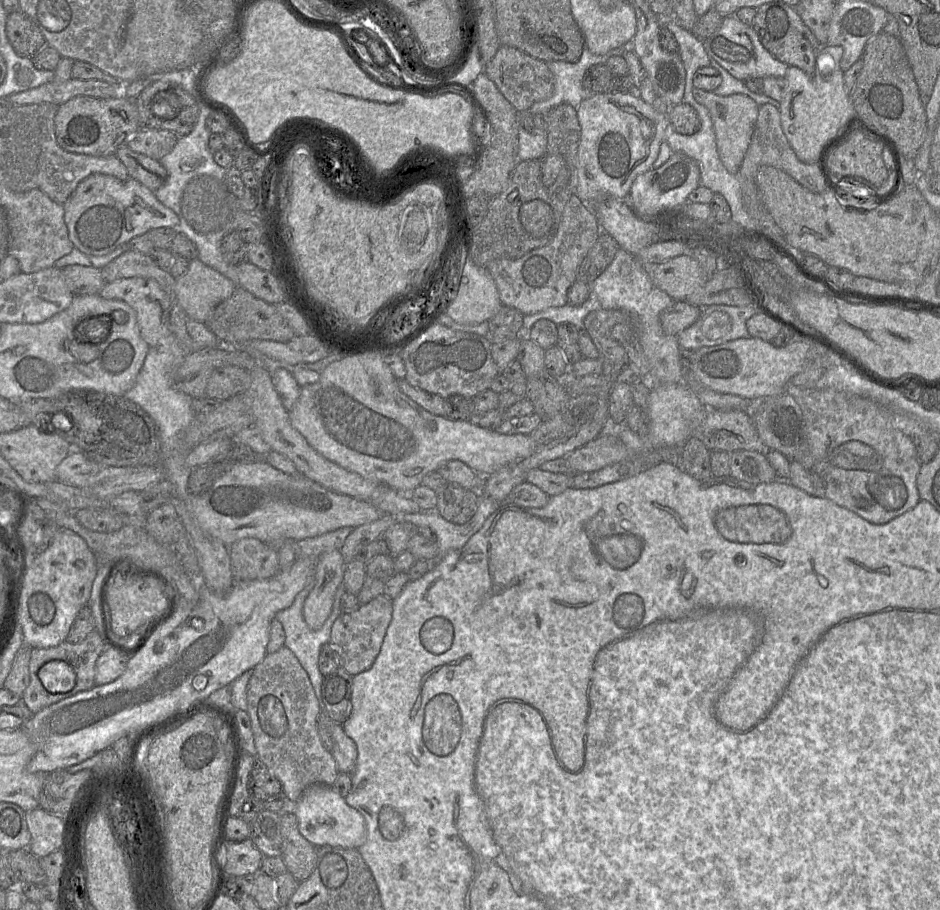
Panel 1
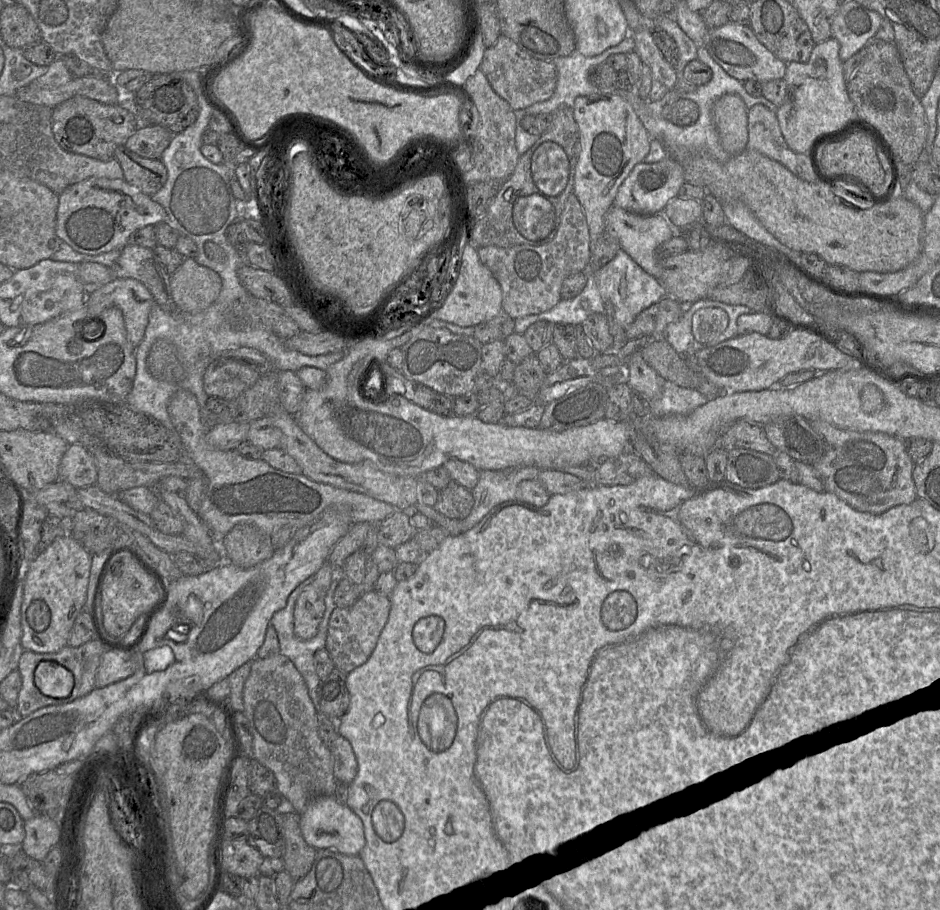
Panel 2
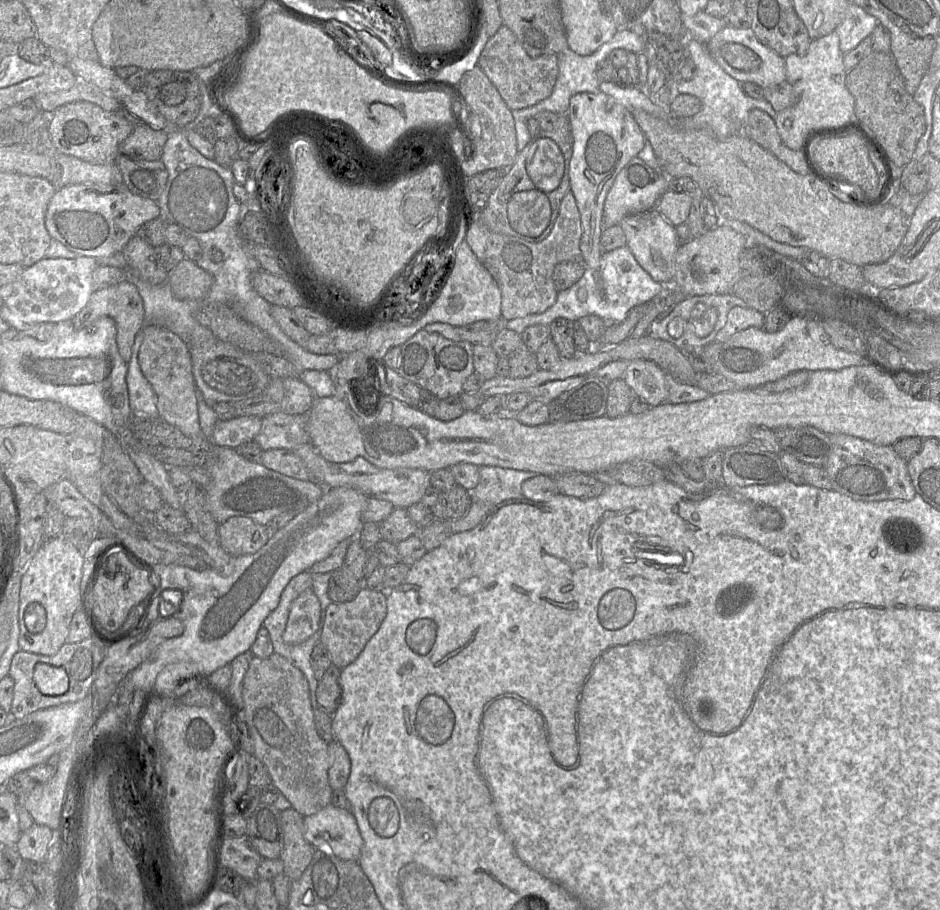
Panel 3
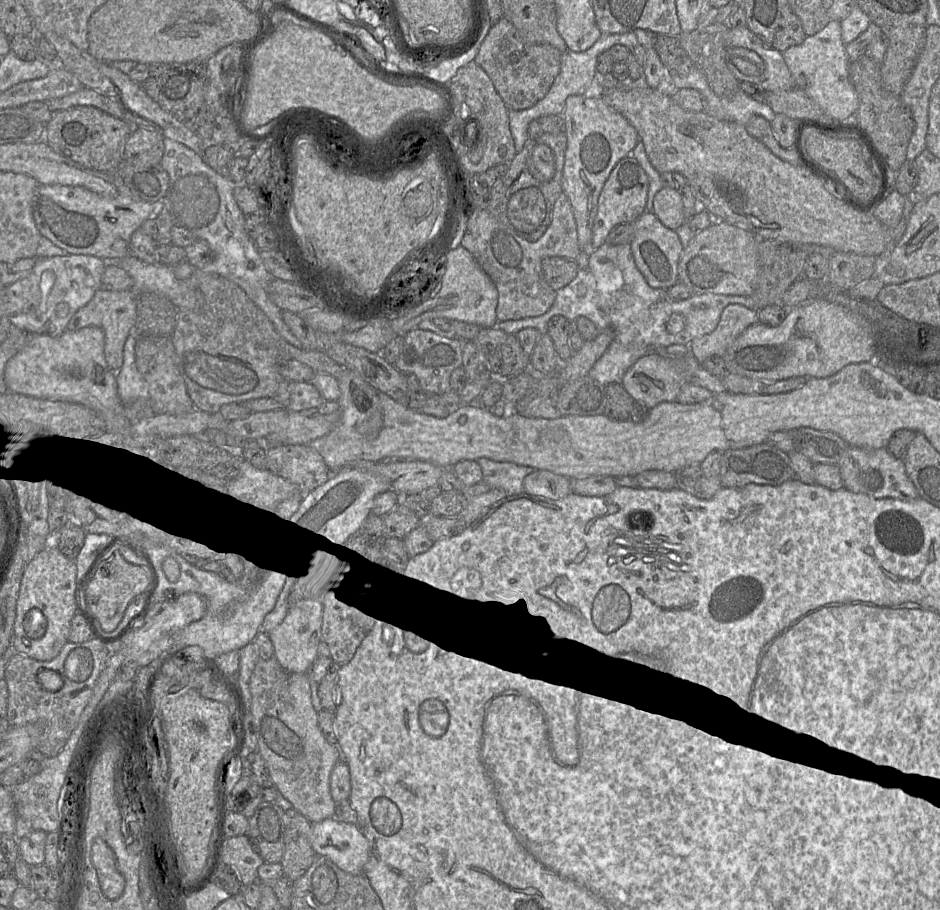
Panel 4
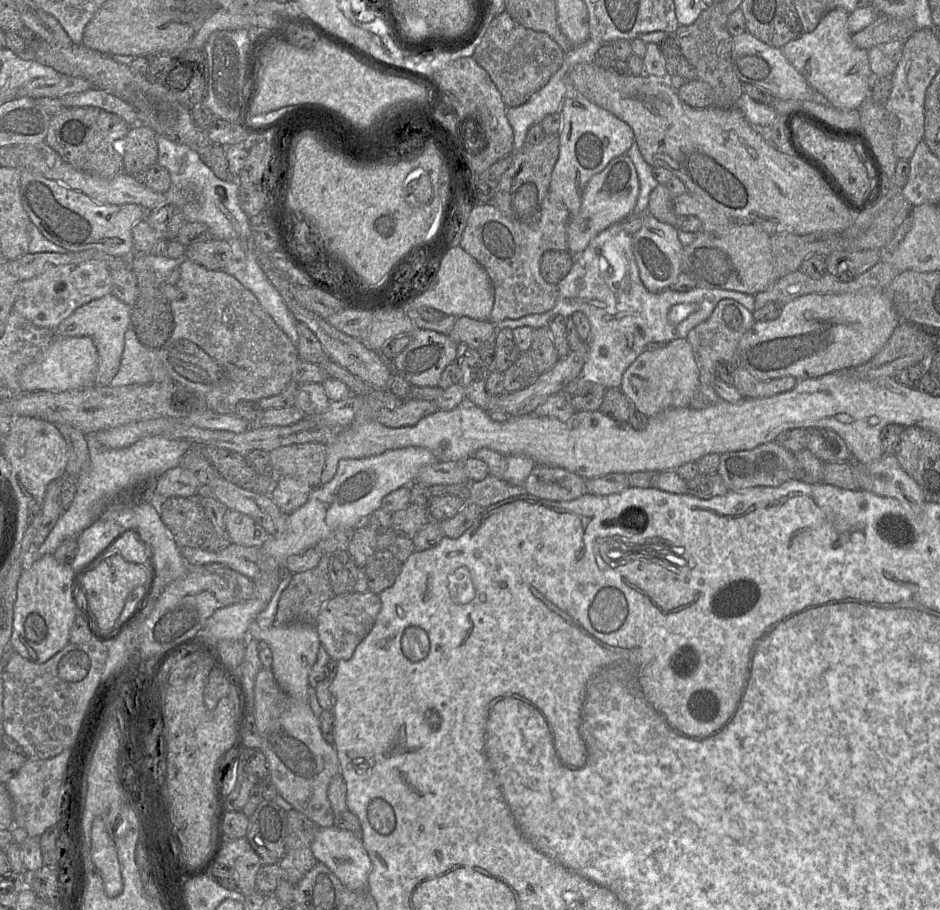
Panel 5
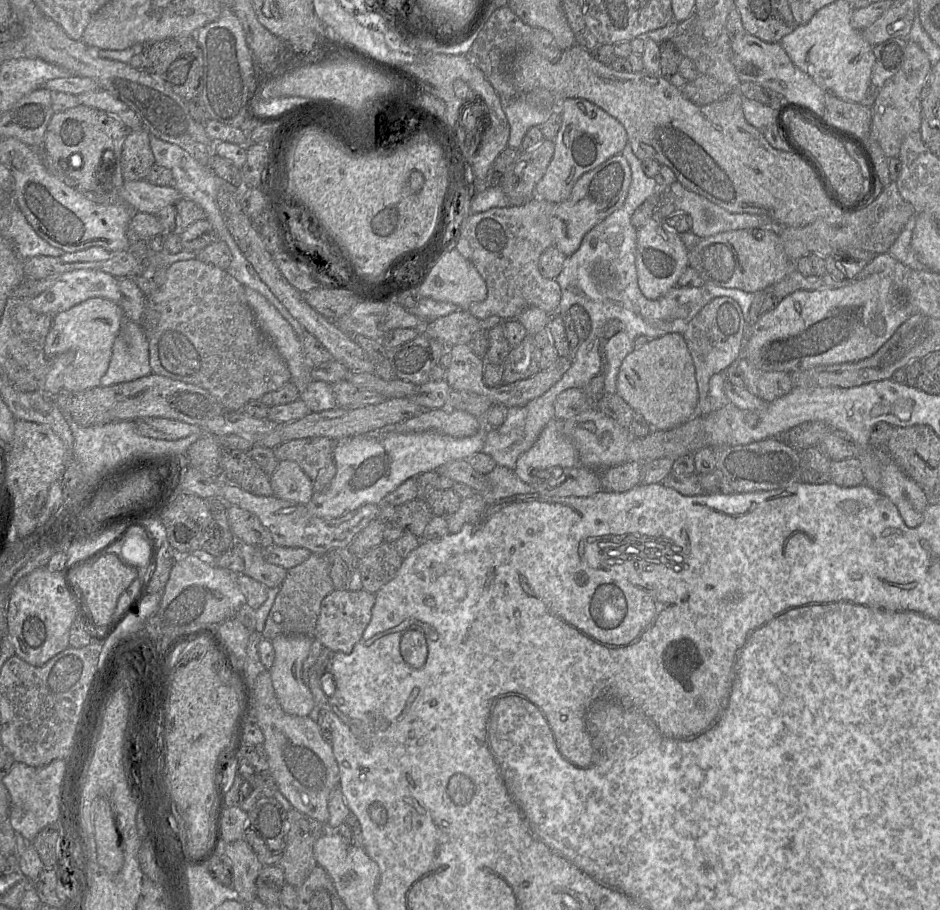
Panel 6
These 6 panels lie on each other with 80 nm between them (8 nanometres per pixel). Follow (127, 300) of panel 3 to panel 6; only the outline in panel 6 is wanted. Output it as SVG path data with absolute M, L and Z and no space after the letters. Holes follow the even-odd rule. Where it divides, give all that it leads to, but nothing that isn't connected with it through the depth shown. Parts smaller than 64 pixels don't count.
M105 298L87 299L52 317L44 350L47 357L75 352L74 361L63 371L63 392L81 392L100 386L113 352L113 345L125 320L121 306Z

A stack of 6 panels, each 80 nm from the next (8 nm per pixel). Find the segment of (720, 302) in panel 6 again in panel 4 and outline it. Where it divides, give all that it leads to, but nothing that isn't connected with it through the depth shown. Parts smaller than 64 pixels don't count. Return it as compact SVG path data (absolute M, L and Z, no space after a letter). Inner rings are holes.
M740 304L727 305L715 330L691 342L691 353L700 364L712 356L723 357L746 328L758 323L757 313L758 310Z

